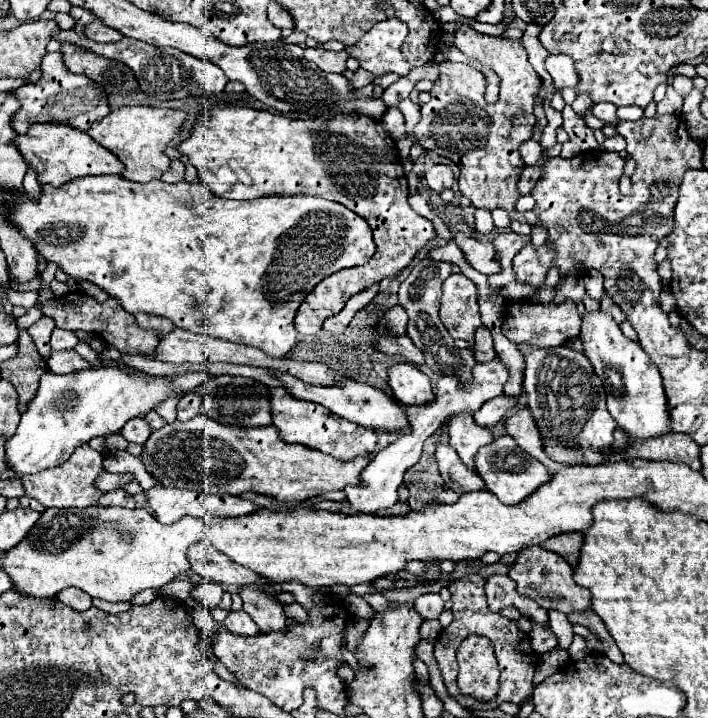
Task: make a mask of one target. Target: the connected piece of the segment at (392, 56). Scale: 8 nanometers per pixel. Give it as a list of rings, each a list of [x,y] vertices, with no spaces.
[[[388,18],[378,22],[356,46],[346,48],[346,52],[352,58],[358,58],[360,66],[370,70],[374,76],[384,76],[388,72],[406,76],[410,72],[410,64],[406,64],[400,52],[406,32],[406,24],[396,18]]]

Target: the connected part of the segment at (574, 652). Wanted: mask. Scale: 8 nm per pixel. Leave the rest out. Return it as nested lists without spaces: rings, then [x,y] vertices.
[[[575,634],[573,642],[568,649],[568,653],[572,660],[584,660],[589,654],[585,639],[582,636]]]

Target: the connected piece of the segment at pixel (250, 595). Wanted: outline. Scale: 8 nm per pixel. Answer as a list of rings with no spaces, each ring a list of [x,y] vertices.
[[[242,588],[240,596],[244,600],[244,610],[258,624],[262,634],[282,632],[288,628],[284,610],[278,602],[270,600],[268,596],[258,596],[258,592],[254,592],[254,588]]]

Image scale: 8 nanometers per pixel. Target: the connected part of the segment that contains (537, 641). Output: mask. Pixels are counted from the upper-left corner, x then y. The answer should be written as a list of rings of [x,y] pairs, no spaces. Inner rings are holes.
[[[534,624],[532,632],[530,632],[530,644],[532,644],[534,652],[544,654],[558,646],[558,638],[554,636],[554,632],[550,632],[550,628],[542,628],[540,624]]]

